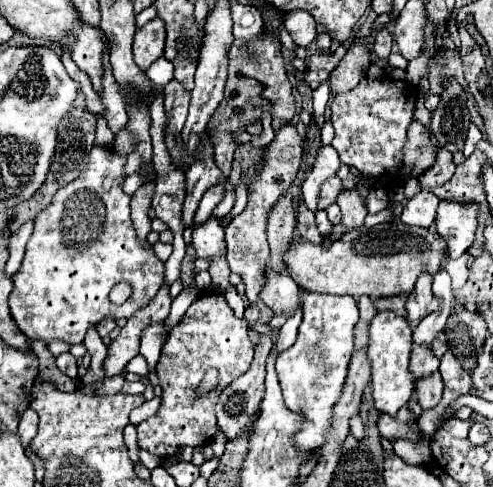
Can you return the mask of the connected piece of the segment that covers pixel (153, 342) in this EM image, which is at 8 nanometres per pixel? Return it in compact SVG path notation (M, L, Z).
M161 321L161 323L153 323L153 325L145 327L145 331L139 337L139 343L141 343L139 353L147 359L149 371L153 371L155 365L157 365L157 361L159 361L159 351L163 347L163 343L167 341L167 333L169 331L167 331L165 323Z

